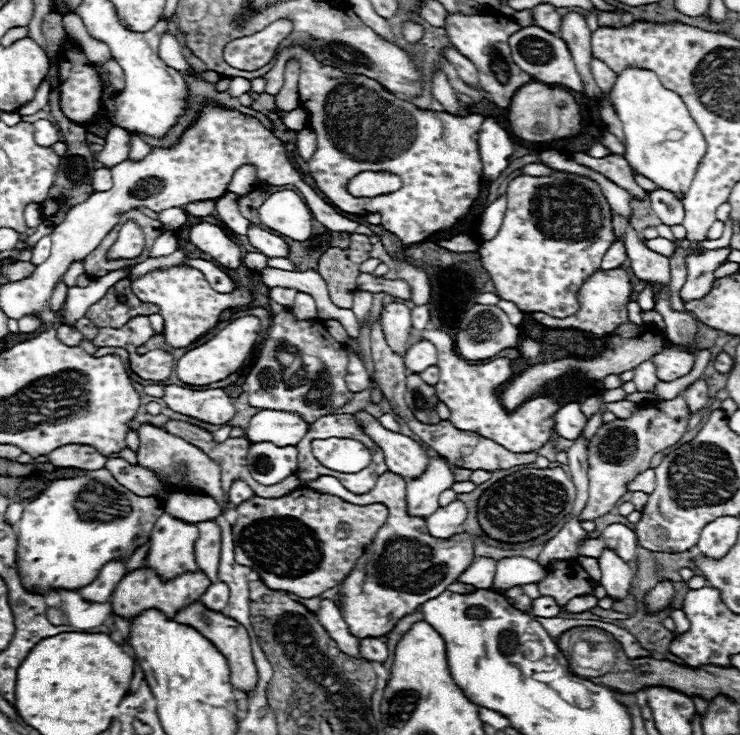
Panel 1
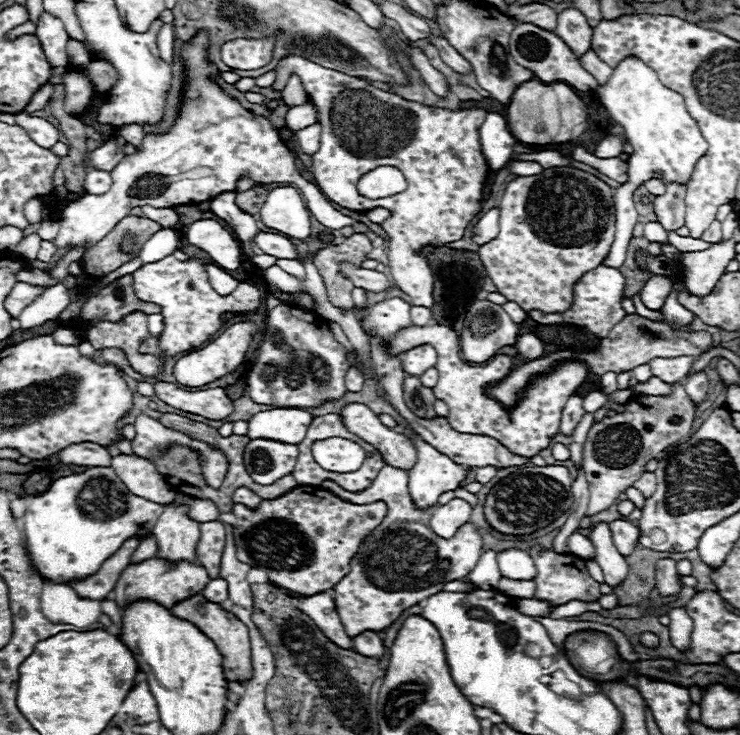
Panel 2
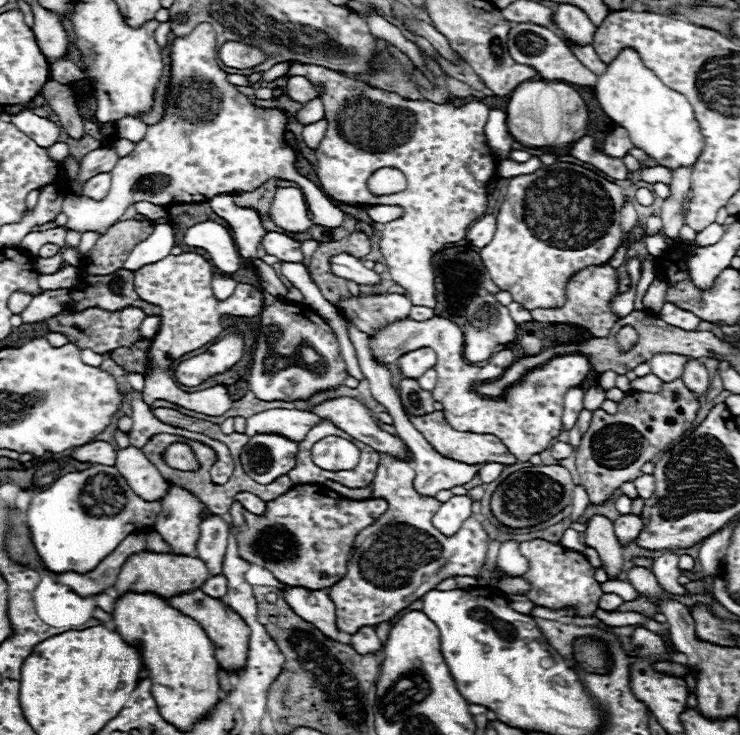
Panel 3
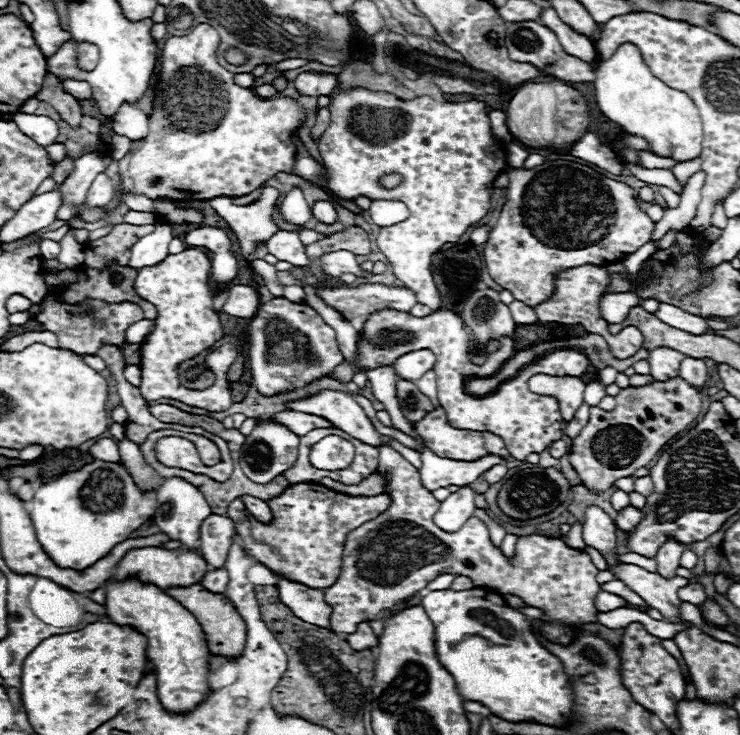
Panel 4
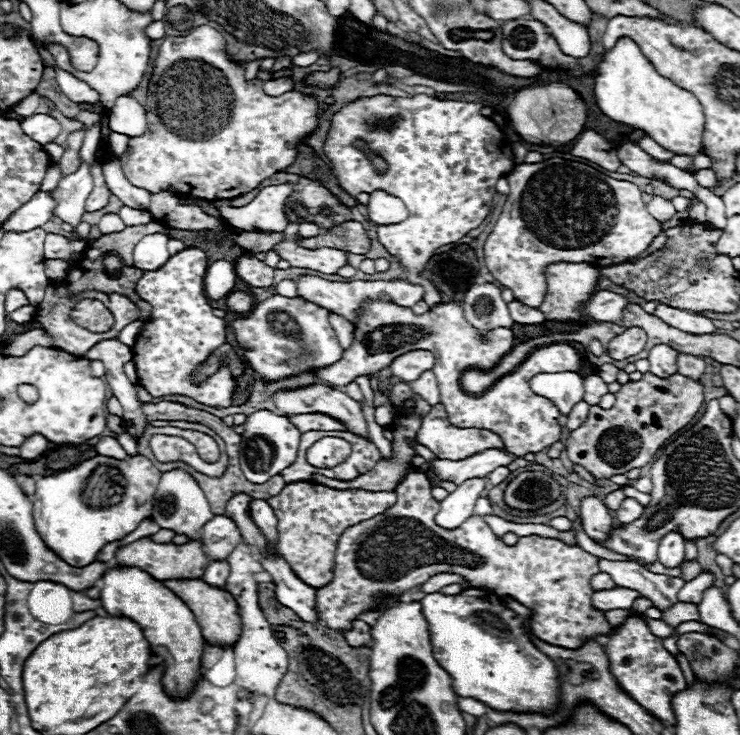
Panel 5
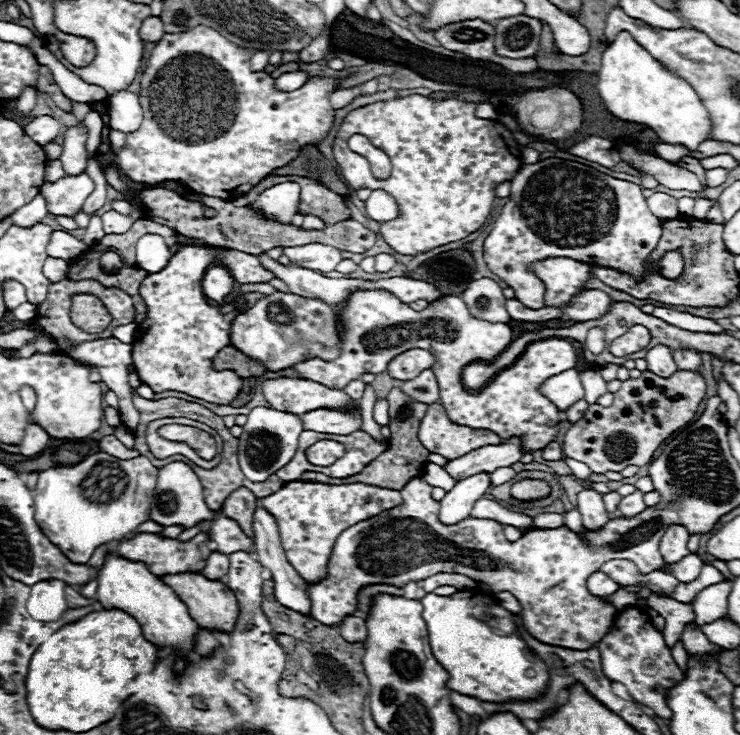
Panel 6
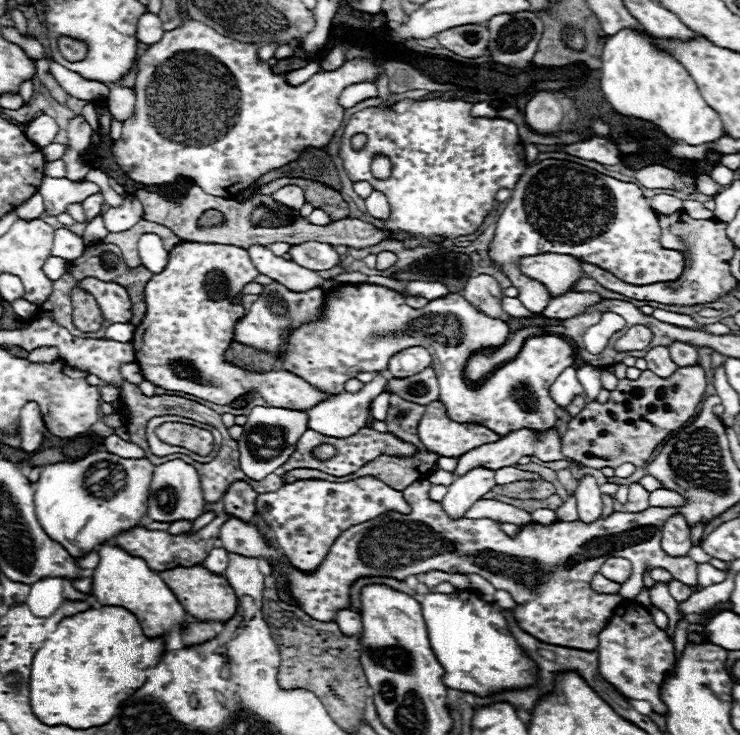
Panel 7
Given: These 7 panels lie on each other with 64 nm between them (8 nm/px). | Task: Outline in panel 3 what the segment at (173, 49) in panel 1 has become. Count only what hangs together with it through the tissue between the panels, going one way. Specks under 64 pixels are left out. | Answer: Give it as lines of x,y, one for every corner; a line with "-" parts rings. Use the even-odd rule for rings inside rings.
162,22
158,28
156,28
156,42
160,48
166,48
170,44
170,24
168,22

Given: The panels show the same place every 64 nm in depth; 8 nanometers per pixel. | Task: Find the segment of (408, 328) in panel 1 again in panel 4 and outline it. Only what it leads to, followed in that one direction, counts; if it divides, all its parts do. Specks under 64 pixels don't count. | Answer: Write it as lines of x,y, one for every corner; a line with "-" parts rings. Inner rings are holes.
364,284
360,288
338,288
322,290
318,288
324,302
336,308
358,332
364,322
378,310
392,308
398,312
408,312
416,304
416,296
408,288
388,288
382,284

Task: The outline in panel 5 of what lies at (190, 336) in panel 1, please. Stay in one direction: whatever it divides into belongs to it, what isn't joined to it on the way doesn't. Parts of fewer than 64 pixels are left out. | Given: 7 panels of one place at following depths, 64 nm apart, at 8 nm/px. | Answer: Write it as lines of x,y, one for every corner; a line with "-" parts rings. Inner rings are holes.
186,248
170,256
162,268
146,270
142,274
142,278
136,282
136,292
152,306
152,316
146,320
146,326
134,344
134,362
138,368
140,386
146,388
152,398
178,394
206,406
228,408
232,405
234,394
234,378
230,372
208,378
200,386
194,386
188,380
194,368
204,362
212,350
226,342
226,324
222,318
212,314
212,306
208,304
208,296
204,292
206,270
206,254
198,248
-
234,290
226,296
226,306
234,314
250,314
254,310
254,296
248,290

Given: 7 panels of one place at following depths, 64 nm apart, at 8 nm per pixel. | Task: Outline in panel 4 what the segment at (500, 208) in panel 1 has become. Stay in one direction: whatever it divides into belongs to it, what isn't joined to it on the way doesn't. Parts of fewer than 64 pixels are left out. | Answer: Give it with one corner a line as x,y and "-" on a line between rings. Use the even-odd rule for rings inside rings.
488,224
476,226
476,228
472,230
472,234
470,234
470,242
472,242
472,244
476,244
476,246
486,244
486,240
488,240
488,238
490,238
490,228
488,228

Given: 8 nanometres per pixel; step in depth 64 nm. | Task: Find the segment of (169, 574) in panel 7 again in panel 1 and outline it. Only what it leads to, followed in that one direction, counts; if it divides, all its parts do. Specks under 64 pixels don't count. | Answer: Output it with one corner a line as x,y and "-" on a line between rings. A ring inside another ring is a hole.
194,602
190,604
186,610
178,612
174,616
174,620
178,624
186,624
186,626
192,626
194,630
198,630
204,638
208,638
216,650
228,660
228,666
230,666
230,678
232,678
232,686
250,694
256,684
258,684
258,672
256,672
256,666
254,666
254,658
252,658
252,650
250,650
250,638
248,638
248,632
244,626
240,626
238,622
234,622
232,618
226,618
224,614
220,612
212,612
208,608
204,608
204,604
200,602

